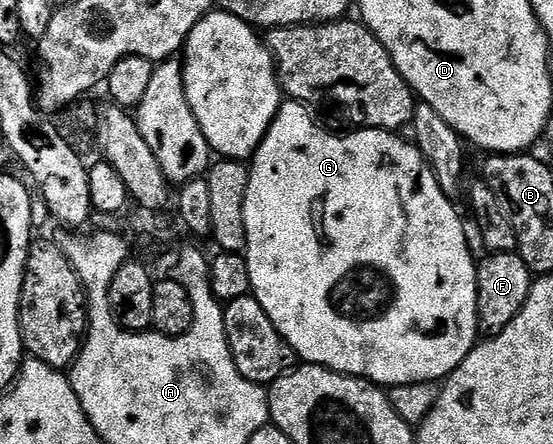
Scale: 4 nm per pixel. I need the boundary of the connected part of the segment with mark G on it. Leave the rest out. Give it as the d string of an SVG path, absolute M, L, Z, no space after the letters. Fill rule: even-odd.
M281 102L276 120L270 125L260 148L250 159L246 189L246 258L250 265L251 294L266 309L266 317L274 321L274 329L300 355L305 364L329 367L340 375L354 375L385 388L410 385L418 381L440 383L452 374L472 352L478 342L477 260L472 260L464 223L456 212L457 204L442 193L430 165L422 157L415 142L399 139L391 131L352 129L349 135L331 135L312 120L303 102Z

